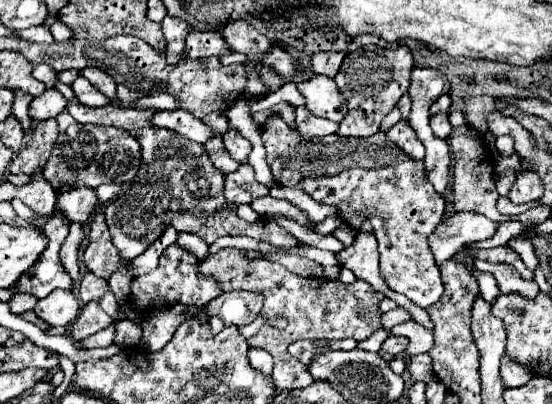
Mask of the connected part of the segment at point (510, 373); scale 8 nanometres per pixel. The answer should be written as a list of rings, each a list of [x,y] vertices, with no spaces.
[[[504,356],[500,376],[502,376],[502,382],[506,388],[518,388],[518,386],[524,386],[532,378],[532,372],[528,368],[512,362],[508,356]]]

